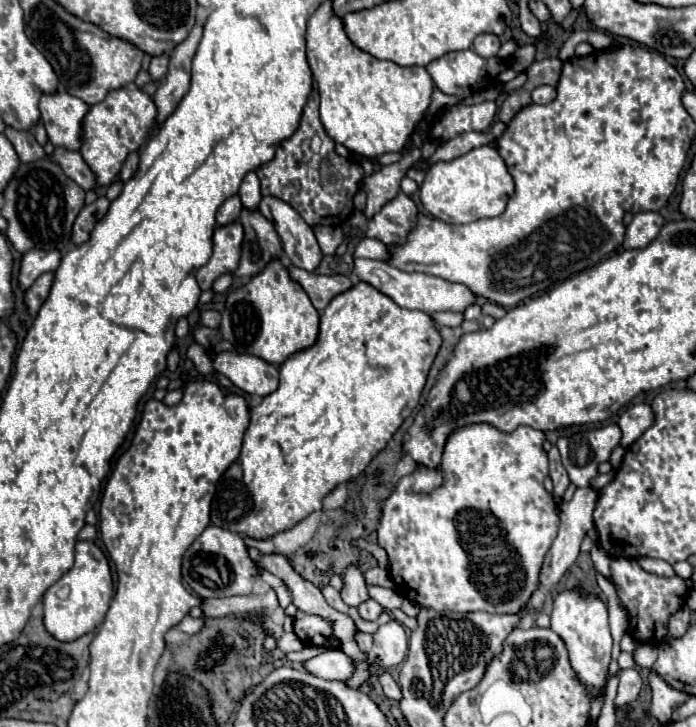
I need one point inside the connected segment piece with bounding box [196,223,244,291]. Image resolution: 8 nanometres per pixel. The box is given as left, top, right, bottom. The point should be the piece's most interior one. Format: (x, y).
(226, 256)

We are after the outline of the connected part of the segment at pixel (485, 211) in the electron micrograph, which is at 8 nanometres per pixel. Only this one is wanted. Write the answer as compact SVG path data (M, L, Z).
M476 147L450 163L436 163L426 171L420 187L424 209L444 223L472 223L478 219L498 217L504 213L508 199L514 195L514 179L506 169L500 153L490 147Z

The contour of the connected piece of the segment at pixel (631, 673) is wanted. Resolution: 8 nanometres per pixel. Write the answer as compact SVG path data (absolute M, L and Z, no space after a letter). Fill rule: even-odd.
M626 669L620 673L620 685L618 685L618 695L616 695L616 701L614 705L616 707L622 707L630 701L634 701L638 697L642 689L642 679L638 675L636 669Z

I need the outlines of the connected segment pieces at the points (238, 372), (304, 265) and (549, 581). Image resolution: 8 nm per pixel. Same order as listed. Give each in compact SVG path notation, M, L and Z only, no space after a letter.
M224 351L214 359L214 369L226 375L238 389L250 395L266 397L276 391L280 383L278 369L254 355Z
M264 197L258 209L276 227L284 253L288 255L292 265L306 271L316 271L322 261L322 253L316 235L306 225L306 221L288 203L276 197Z
M586 487L586 489L576 489L576 493L570 501L560 503L560 507L558 507L558 511L560 511L560 529L558 529L558 535L556 535L556 539L554 539L554 543L552 543L546 559L544 559L544 567L542 567L542 573L540 573L540 587L534 591L534 595L528 603L530 611L536 611L542 605L542 601L544 601L546 593L552 589L552 585L556 585L562 579L562 575L570 569L570 565L578 559L580 543L586 537L588 529L594 527L592 511L596 509L596 499L598 499L598 493L590 487Z

